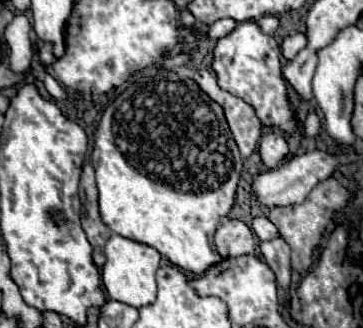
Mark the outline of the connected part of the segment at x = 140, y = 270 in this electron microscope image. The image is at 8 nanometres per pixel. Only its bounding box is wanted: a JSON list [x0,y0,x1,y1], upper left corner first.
[102,235,160,307]

